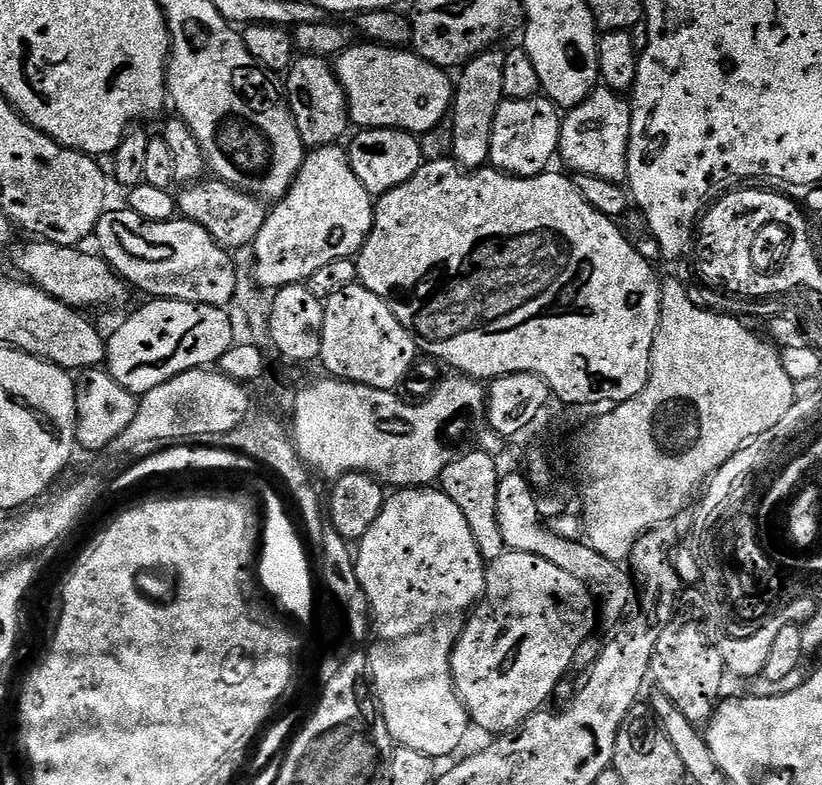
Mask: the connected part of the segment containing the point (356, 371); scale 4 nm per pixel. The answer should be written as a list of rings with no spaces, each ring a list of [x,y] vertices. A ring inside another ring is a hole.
[[[357,282],[324,301],[322,350],[318,360],[324,363],[329,377],[371,388],[396,390],[417,363],[418,349],[402,322],[394,318],[388,303]]]

